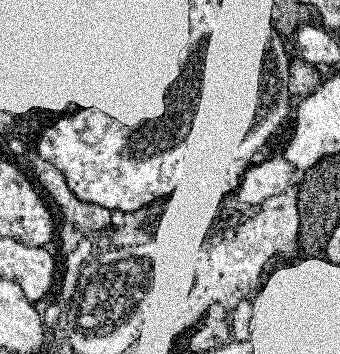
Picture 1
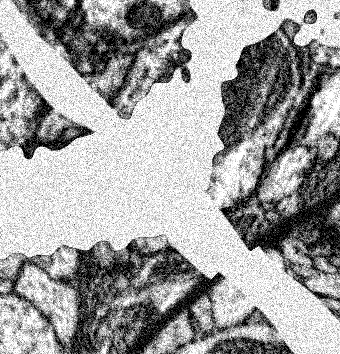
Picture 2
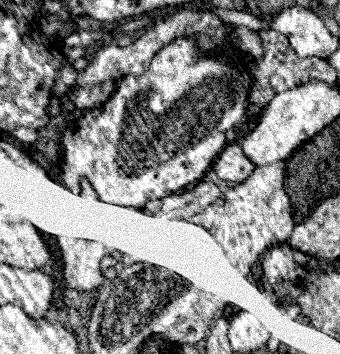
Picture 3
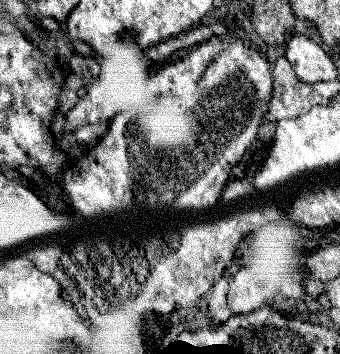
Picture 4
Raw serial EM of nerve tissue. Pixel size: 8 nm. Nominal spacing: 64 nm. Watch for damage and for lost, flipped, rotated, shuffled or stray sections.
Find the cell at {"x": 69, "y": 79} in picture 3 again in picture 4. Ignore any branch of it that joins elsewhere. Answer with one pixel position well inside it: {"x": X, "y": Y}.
{"x": 67, "y": 102}

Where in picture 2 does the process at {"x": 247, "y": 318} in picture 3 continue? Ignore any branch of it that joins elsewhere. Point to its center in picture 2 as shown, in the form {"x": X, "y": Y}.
{"x": 235, "y": 296}

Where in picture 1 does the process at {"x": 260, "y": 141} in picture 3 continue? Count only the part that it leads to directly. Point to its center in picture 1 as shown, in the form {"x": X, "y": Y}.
{"x": 327, "y": 124}

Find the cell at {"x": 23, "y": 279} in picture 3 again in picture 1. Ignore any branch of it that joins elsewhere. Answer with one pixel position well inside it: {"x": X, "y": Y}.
{"x": 32, "y": 267}

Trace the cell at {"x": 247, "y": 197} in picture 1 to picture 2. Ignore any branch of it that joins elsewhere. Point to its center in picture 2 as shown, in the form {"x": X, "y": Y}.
{"x": 290, "y": 167}

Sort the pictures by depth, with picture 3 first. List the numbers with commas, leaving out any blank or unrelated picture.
3, 4, 1, 2

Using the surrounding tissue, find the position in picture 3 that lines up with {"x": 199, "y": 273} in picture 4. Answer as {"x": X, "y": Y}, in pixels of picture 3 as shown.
{"x": 202, "y": 306}

